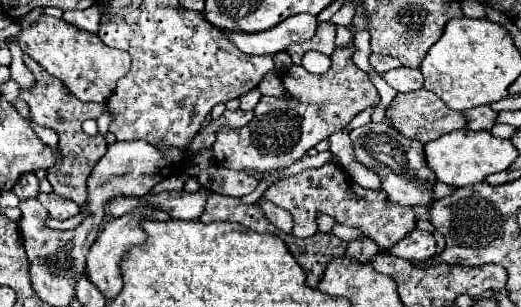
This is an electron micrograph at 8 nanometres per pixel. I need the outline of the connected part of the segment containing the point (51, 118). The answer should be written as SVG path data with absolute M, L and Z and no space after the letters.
M24 54L24 64L34 74L36 83L32 89L20 91L18 98L28 104L32 122L36 122L40 126L46 126L46 128L52 128L60 136L58 148L60 148L60 152L64 156L64 162L56 170L48 170L48 182L52 184L56 194L60 194L64 198L70 198L70 200L74 200L76 204L82 206L86 202L86 198L88 198L86 178L90 176L94 164L100 160L100 156L104 156L104 152L108 148L104 136L96 136L96 138L88 136L82 130L82 122L86 118L94 118L94 120L100 118L100 114L104 112L106 104L84 104L84 102L76 100L58 78L48 74L40 64L36 64L26 54Z

